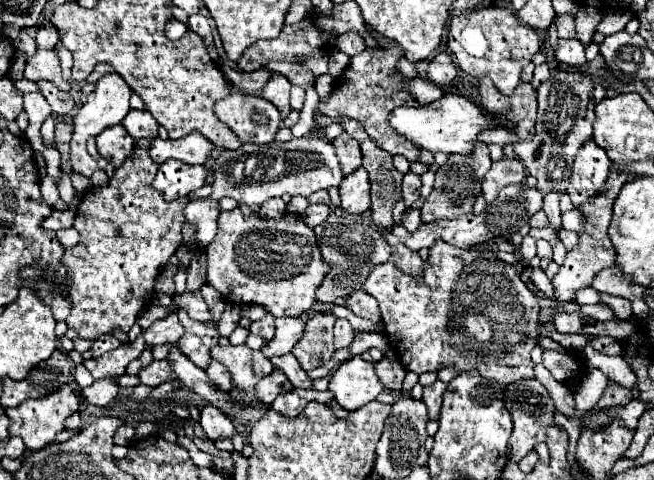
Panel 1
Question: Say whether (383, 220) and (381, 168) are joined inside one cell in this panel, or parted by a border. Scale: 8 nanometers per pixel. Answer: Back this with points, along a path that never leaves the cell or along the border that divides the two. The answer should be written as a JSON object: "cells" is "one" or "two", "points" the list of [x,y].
{"cells":"one","points":[[388,194]]}

